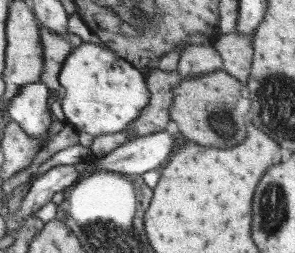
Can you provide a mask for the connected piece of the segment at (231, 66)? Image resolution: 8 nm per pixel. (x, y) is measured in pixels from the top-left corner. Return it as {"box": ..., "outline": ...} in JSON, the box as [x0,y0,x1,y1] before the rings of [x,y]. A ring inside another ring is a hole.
{"box":[212,33,254,87],"outline":[[[239,33],[219,34],[213,41],[212,47],[221,56],[222,69],[231,77],[246,87],[253,48],[251,43],[254,35],[240,35]]]}

